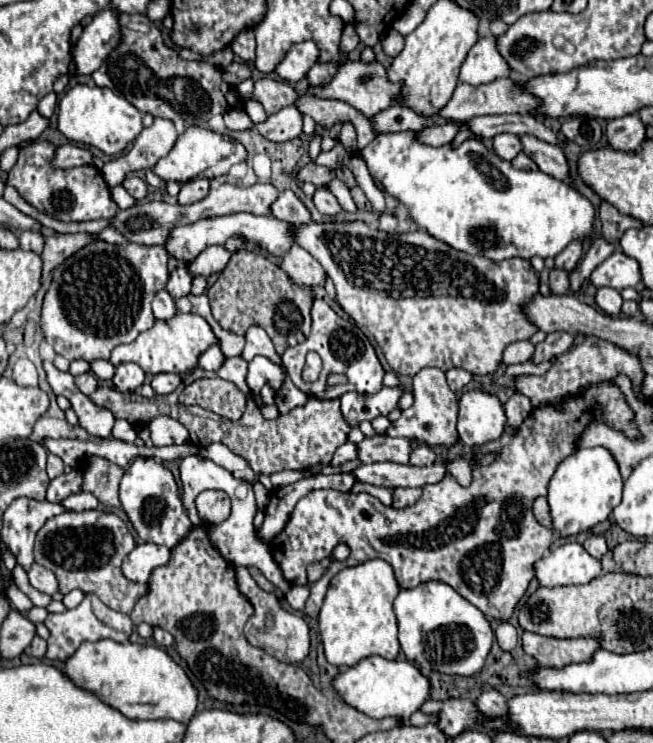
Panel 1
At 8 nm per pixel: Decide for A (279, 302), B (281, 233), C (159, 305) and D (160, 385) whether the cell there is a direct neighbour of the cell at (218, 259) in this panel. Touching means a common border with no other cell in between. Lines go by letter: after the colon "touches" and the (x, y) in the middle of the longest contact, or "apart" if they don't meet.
A: touches (225, 265)
B: touches (204, 250)
C: apart
D: apart

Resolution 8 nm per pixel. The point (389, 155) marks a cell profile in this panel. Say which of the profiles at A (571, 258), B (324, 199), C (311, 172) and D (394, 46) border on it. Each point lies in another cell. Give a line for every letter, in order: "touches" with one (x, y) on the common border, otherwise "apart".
A: touches (567, 245)
B: apart
C: apart
D: apart

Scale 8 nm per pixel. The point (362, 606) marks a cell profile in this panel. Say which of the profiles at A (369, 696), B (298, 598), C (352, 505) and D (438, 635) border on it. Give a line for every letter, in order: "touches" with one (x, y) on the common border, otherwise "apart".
A: touches (370, 656)
B: apart
C: touches (355, 565)
D: touches (396, 622)

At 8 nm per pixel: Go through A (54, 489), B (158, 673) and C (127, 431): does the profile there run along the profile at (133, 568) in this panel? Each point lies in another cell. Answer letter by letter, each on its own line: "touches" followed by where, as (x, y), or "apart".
A: apart
B: apart
C: apart

